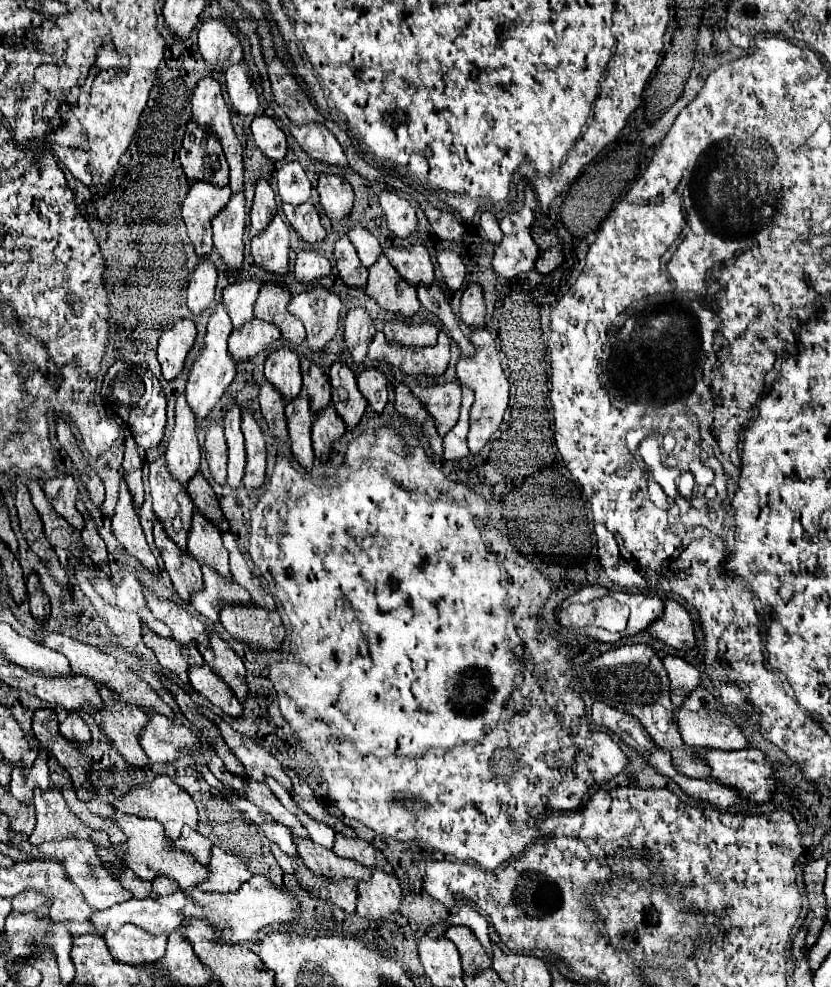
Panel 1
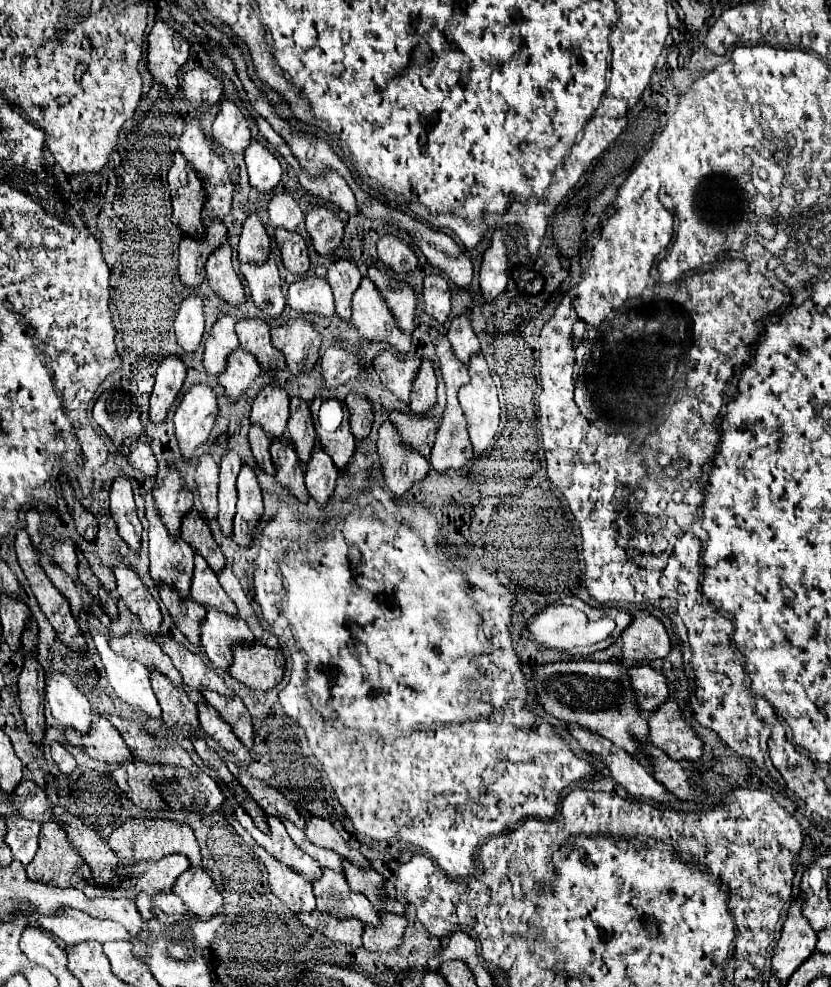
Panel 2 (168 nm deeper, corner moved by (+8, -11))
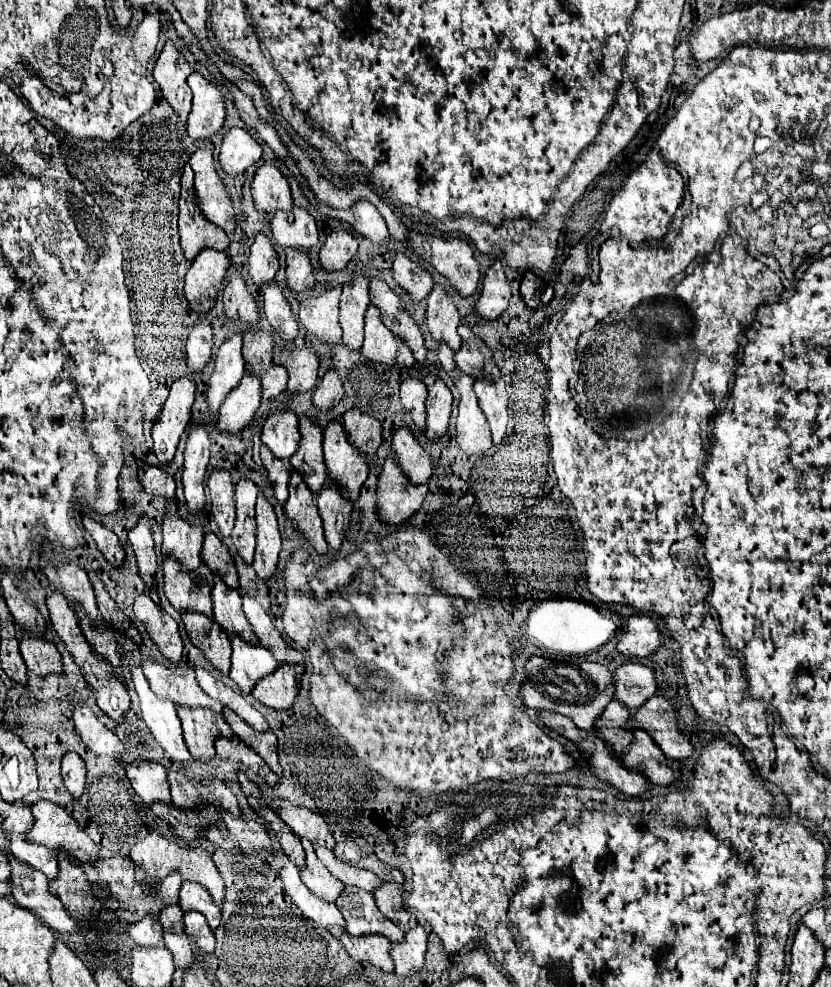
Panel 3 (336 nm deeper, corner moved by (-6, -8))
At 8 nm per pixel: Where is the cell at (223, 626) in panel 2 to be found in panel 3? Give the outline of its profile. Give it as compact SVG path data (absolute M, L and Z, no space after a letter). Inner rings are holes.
M231 637L231 647L233 647L233 657L231 657L229 677L237 683L237 687L245 695L253 691L259 679L277 671L277 663L267 649L245 643L241 637Z

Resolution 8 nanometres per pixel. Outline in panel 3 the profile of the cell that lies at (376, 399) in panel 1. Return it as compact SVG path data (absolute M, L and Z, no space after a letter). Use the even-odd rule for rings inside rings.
M351 409L343 415L343 429L359 453L365 457L375 455L381 445L381 423L377 419L363 415L359 409Z

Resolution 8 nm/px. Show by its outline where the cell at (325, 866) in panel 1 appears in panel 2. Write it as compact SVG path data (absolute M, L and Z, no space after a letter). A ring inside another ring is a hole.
M323 868L323 876L313 882L313 892L319 912L325 912L333 918L357 918L371 926L379 924L377 910L365 898L365 894L351 892L345 876L337 874L335 870Z

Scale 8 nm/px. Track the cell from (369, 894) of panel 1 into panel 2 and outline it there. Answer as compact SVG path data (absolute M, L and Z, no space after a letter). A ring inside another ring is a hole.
M381 912L379 918L381 918L381 926L365 926L363 946L367 950L385 952L401 944L407 920L405 916L397 916L393 912Z

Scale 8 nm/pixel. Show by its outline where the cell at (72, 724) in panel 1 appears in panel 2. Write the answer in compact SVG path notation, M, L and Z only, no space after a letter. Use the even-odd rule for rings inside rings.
M51 742L51 744L49 744L49 752L51 752L53 762L57 764L57 768L59 768L63 774L71 774L71 772L75 770L75 758L73 758L73 754L67 750L67 746L63 746L61 742Z

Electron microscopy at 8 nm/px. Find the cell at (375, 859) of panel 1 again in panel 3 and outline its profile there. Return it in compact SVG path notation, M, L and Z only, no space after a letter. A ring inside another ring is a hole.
M383 883L373 895L375 895L375 903L379 907L379 911L389 919L393 921L401 931L409 931L411 927L417 925L415 917L411 913L405 911L405 905L403 905L403 885L399 883Z

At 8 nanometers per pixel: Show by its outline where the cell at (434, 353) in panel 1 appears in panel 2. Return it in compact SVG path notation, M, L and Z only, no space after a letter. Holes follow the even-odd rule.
M423 360L421 368L417 372L417 378L413 380L413 394L411 394L409 408L417 414L423 414L429 408L433 408L435 386L437 386L437 378L435 378L433 364L431 364L431 360Z

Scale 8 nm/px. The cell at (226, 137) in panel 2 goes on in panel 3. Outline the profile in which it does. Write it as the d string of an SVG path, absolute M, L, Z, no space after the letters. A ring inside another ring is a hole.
M233 127L225 133L219 165L227 175L241 175L261 159L261 145L249 131Z

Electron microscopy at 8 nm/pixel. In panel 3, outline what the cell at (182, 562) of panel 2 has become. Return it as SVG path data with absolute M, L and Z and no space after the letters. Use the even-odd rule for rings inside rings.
M165 559L163 563L165 575L165 597L179 611L195 611L205 617L213 617L211 611L211 589L213 589L213 573L207 571L205 565L199 569L185 573L175 559Z

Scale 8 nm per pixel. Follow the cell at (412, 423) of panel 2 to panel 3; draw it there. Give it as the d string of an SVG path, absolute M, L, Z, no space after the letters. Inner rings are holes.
M399 429L393 435L391 451L395 455L395 463L403 469L405 477L413 485L423 485L431 477L431 459L423 451L423 447L417 443L417 439L411 435L409 429Z

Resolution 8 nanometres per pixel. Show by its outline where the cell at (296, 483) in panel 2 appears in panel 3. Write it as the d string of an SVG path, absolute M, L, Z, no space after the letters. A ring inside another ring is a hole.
M291 473L289 499L285 503L285 517L301 531L301 535L315 547L319 555L327 553L327 541L323 537L323 525L315 499L299 473Z

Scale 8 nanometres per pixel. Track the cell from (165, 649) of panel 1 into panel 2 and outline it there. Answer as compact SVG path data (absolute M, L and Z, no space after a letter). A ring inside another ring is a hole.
M151 670L149 678L157 694L157 700L163 708L163 720L167 728L175 728L177 724L189 724L197 730L199 720L197 720L197 708L195 708L197 698L193 694L195 690L179 690L159 670Z

